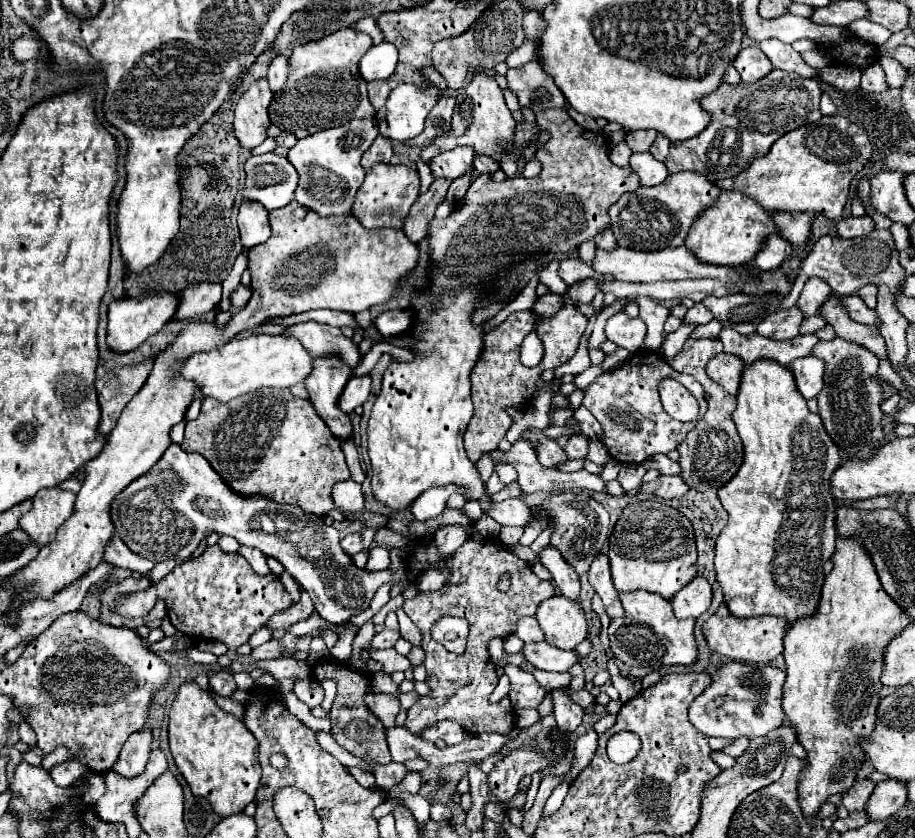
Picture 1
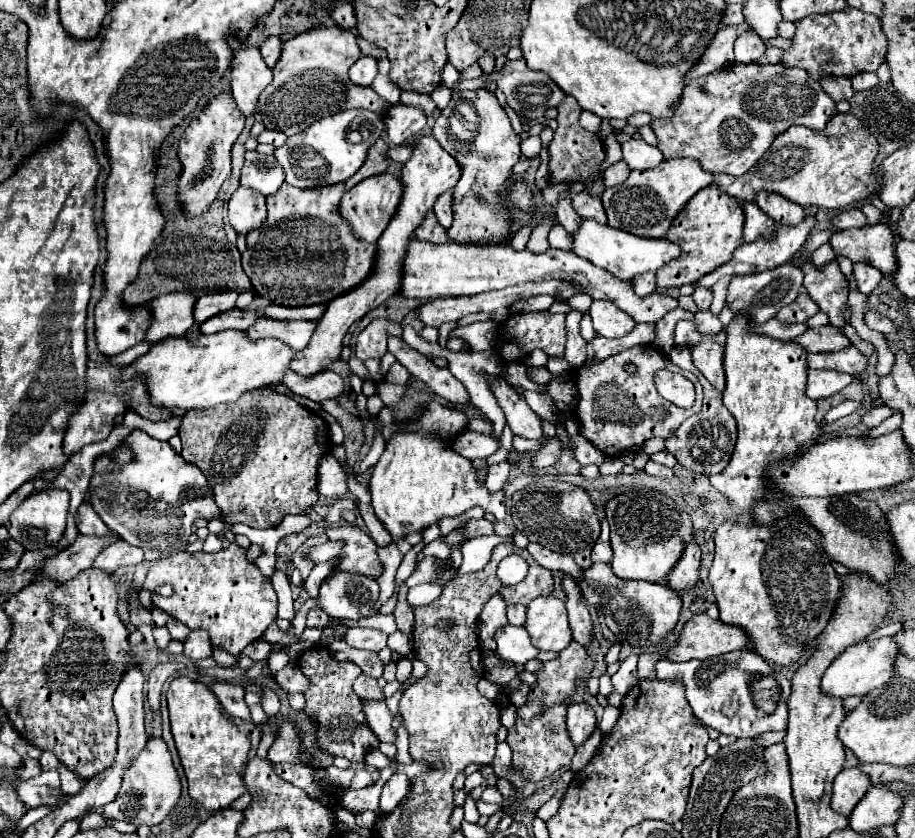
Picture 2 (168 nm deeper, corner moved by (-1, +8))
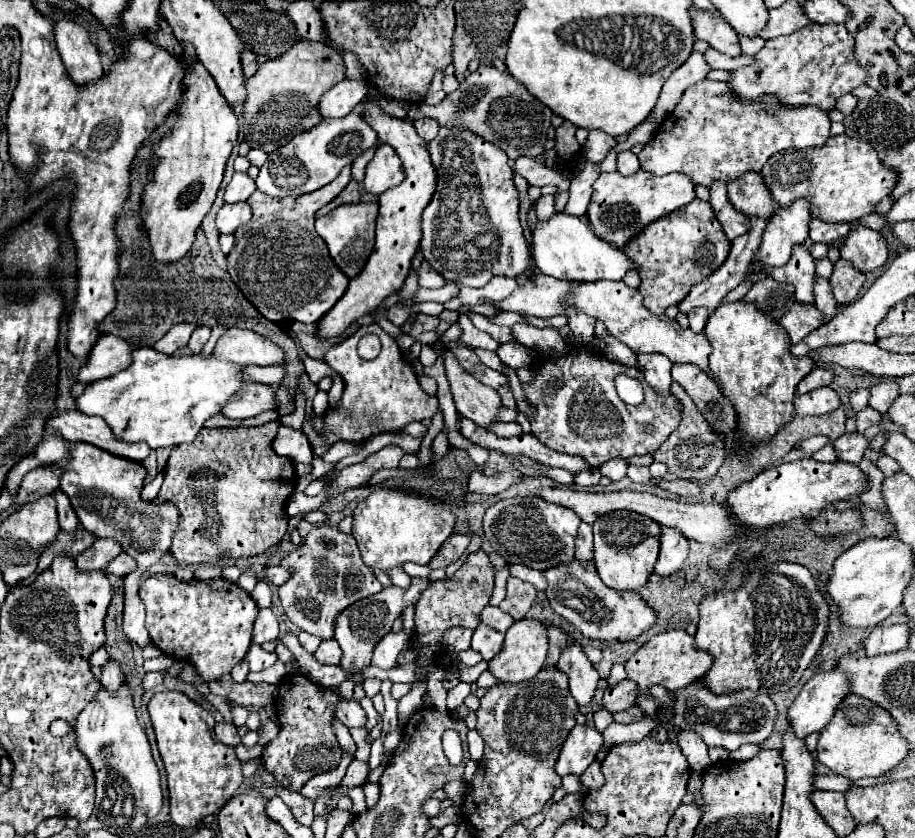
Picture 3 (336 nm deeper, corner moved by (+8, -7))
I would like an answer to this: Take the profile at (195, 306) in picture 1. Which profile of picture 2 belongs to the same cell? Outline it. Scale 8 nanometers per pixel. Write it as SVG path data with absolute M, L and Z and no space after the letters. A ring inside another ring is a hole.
M172 291L150 301L152 325L146 341L160 341L164 337L182 337L194 325L194 301L192 291Z

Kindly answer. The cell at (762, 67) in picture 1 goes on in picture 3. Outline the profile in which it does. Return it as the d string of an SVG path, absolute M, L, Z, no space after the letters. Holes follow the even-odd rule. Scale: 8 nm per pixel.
M691 8L691 20L693 20L693 36L699 40L709 42L715 50L727 54L727 56L739 56L739 40L737 32L721 18L715 16L709 10L699 10Z

